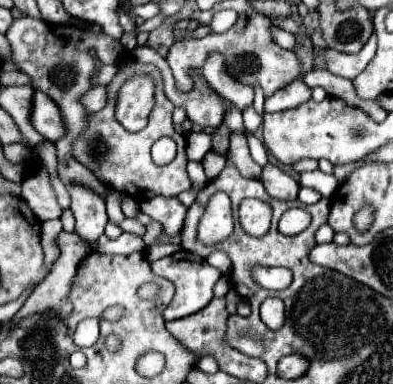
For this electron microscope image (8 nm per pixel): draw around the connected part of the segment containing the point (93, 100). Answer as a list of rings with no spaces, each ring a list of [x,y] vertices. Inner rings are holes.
[[[93,86],[93,90],[89,90],[83,96],[83,104],[91,112],[97,112],[99,108],[103,108],[105,102],[107,102],[107,86]]]

